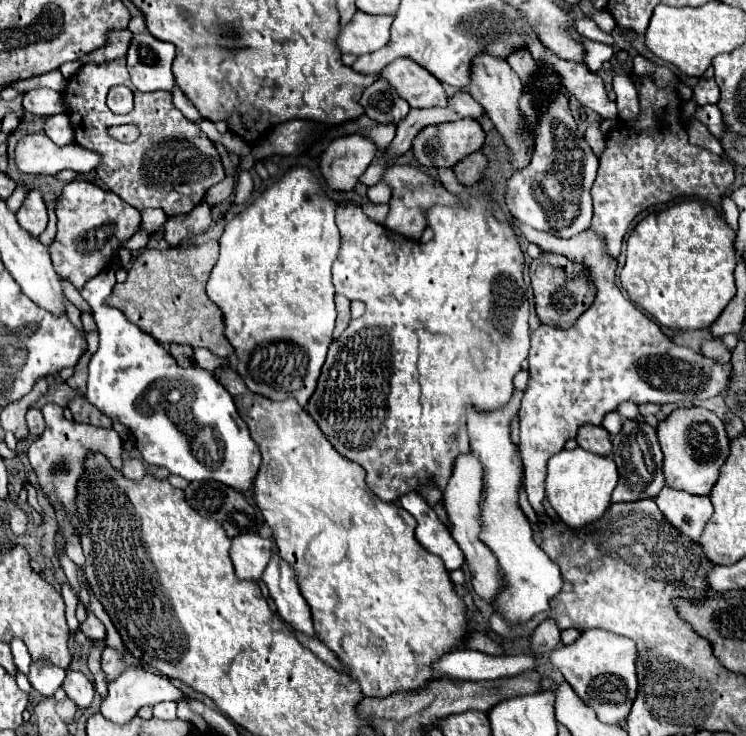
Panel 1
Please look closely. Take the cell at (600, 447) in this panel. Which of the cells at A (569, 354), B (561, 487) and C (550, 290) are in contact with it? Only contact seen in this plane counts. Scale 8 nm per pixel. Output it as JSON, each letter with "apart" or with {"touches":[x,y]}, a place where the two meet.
{"A":{"touches":[584,425]},"B":{"touches":[593,452]},"C":"apart"}

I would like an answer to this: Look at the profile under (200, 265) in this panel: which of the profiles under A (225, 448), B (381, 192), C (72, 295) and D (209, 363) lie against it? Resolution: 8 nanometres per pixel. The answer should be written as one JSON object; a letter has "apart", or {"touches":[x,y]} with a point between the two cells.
{"A":{"touches":[132,321]},"B":"apart","C":"apart","D":{"touches":[212,353]}}

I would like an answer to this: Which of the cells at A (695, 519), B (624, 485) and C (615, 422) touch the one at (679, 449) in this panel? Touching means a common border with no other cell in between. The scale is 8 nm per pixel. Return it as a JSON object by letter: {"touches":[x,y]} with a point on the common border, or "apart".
{"A":{"touches":[685,491]},"B":{"touches":[662,456]},"C":"apart"}

